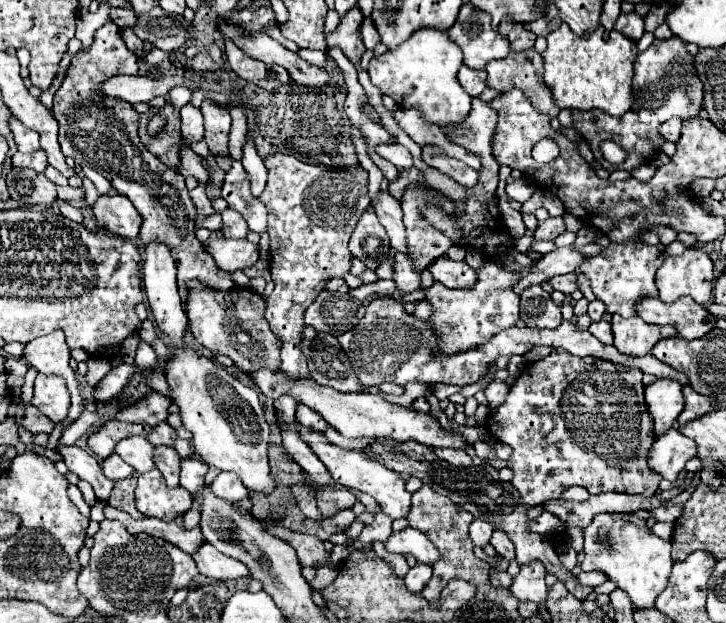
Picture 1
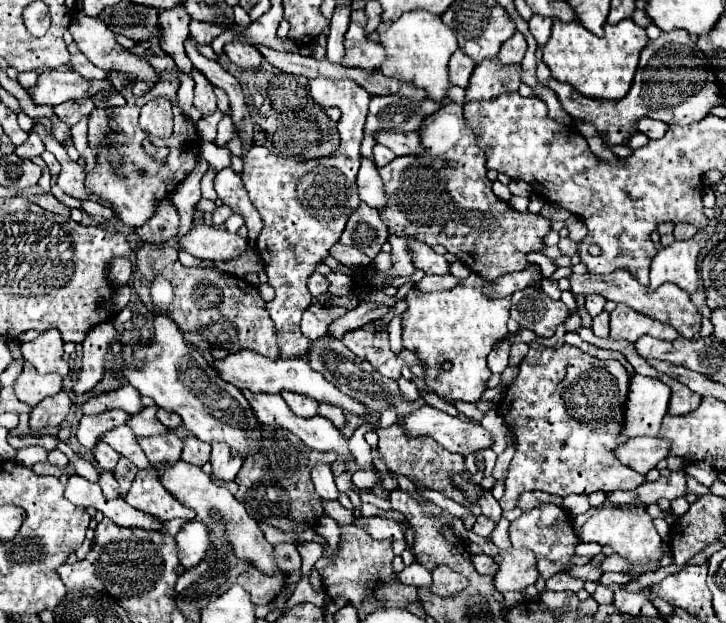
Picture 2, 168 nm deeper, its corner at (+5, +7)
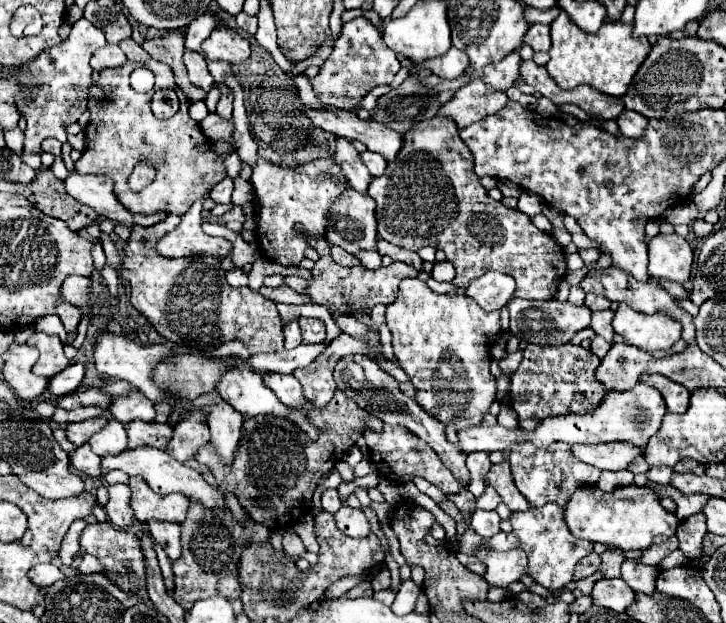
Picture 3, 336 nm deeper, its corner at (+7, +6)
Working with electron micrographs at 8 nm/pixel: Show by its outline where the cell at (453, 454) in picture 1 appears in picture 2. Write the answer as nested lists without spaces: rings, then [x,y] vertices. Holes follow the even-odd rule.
[[[392,425],[392,427],[386,427],[386,429],[376,429],[376,433],[378,433],[378,439],[380,439],[378,451],[384,455],[384,461],[386,461],[386,465],[388,465],[390,471],[402,473],[402,475],[406,475],[406,477],[410,477],[410,479],[422,481],[428,489],[436,489],[436,491],[440,491],[442,495],[446,495],[448,499],[466,505],[466,507],[472,511],[472,515],[476,515],[476,517],[482,513],[478,507],[470,505],[470,503],[464,499],[464,495],[450,483],[450,477],[448,477],[450,473],[462,473],[462,471],[464,471],[464,457],[462,457],[462,455],[450,453],[450,451],[442,449],[442,445],[438,445],[438,443],[436,443],[434,439],[430,439],[430,437],[406,437],[406,435],[400,431],[398,425]]]

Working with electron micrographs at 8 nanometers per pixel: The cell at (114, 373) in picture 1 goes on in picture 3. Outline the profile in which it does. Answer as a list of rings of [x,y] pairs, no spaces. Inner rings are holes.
[[[82,362],[68,366],[66,370],[62,370],[60,374],[56,374],[54,378],[50,378],[50,382],[48,382],[48,392],[50,392],[52,396],[72,394],[72,392],[80,386],[80,382],[82,382],[82,378],[84,378],[84,368],[86,368],[86,366],[84,366]]]

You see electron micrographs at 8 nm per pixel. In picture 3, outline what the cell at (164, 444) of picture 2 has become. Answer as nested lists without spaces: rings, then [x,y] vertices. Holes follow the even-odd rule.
[[[132,420],[126,424],[126,430],[128,430],[128,448],[152,446],[152,448],[164,450],[168,440],[172,438],[172,426],[168,424]]]

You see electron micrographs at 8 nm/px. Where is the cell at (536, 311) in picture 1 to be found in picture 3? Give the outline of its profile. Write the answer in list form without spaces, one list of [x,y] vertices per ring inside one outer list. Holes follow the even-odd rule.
[[[512,298],[510,304],[510,332],[528,344],[538,344],[538,346],[562,346],[570,344],[576,332],[584,330],[590,326],[590,316],[592,312],[588,306],[574,306],[570,302],[560,302],[560,300],[520,300]]]

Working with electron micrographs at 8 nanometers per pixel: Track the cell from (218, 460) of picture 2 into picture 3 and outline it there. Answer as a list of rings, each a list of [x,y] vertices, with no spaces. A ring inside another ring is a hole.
[[[218,392],[196,398],[194,406],[204,406],[204,402],[208,402],[208,426],[212,434],[210,442],[218,448],[218,454],[224,462],[232,462],[244,416],[232,410],[232,406],[224,402]]]

